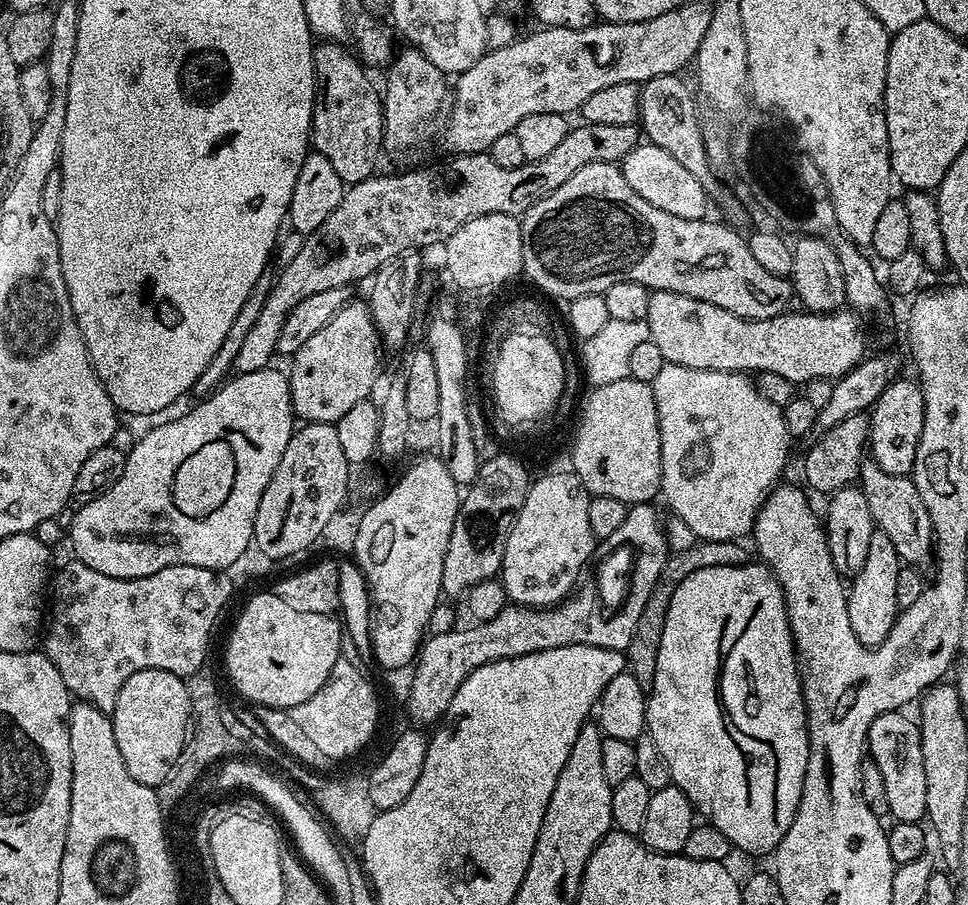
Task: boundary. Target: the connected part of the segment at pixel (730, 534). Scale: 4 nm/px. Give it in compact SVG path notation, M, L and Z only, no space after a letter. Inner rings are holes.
M661 363L658 370L658 378L651 382L654 394L654 406L658 414L658 426L660 427L660 449L662 450L662 478L660 479L660 491L662 500L672 507L671 515L682 522L686 522L690 530L696 535L697 540L713 540L714 542L726 542L734 540L743 541L751 533L756 515L760 513L760 507L772 489L777 487L781 479L780 471L788 460L788 447L794 444L794 437L786 430L786 418L784 409L764 397L755 383L743 372L723 372L722 370L694 370L690 366L678 366L677 364Z

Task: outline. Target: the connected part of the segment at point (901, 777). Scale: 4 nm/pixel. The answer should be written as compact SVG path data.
M903 711L878 714L874 722L870 722L867 751L870 758L878 766L882 774L882 782L886 785L886 802L891 819L896 822L919 824L927 817L926 810L926 766L922 762L922 738L920 725Z

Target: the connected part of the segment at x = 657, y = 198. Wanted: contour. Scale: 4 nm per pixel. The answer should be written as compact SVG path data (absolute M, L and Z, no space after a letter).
M647 142L637 144L630 154L622 161L624 177L630 182L636 194L646 198L650 206L658 206L658 210L666 210L666 214L674 214L678 218L703 220L709 215L710 197L705 192L702 182L682 166L671 154L666 154L662 146L654 146Z

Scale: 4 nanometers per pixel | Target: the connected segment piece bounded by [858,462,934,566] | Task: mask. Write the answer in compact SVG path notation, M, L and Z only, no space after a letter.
M871 462L860 465L858 486L866 494L866 503L870 505L870 514L878 531L890 538L894 550L898 550L901 561L908 566L931 565L934 560L934 541L930 514L926 514L926 505L914 486L911 476L886 474L882 466Z

